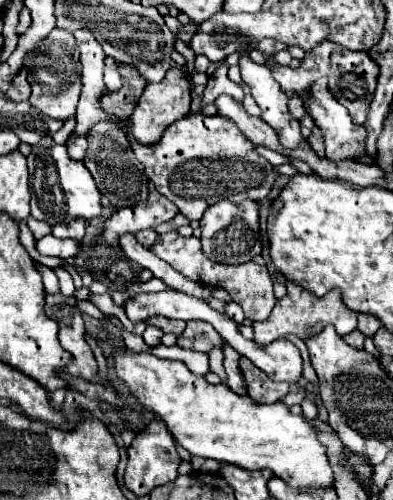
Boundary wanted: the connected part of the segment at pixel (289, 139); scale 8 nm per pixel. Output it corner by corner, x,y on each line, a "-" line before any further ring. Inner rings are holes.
247,55
241,57
241,77
249,85
251,95
261,107
261,119
275,129
283,147
293,149
305,143
301,139
299,121
293,119
287,111
289,97
281,91
281,85
273,79
271,69
253,63

